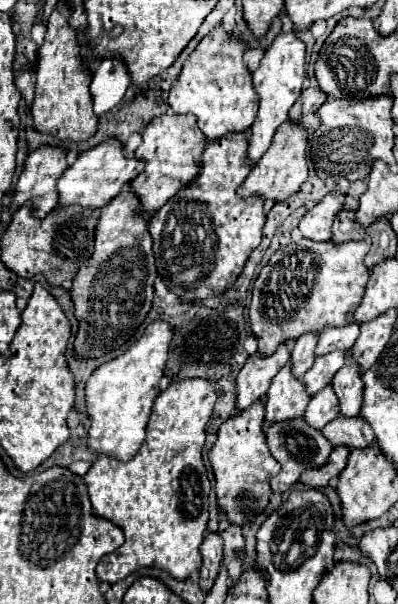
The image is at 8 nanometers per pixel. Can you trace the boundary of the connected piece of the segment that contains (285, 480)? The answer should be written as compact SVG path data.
M297 417L293 421L279 421L279 423L273 423L265 429L265 435L267 435L267 447L271 451L271 455L279 461L281 465L281 471L279 475L275 475L271 479L271 489L273 491L279 491L279 493L285 493L291 489L291 485L295 485L301 477L303 471L307 469L313 469L321 463L327 461L329 453L333 451L333 445L329 445L329 441L325 441L325 435L317 429L313 429L311 425L305 425L305 419L303 417Z

